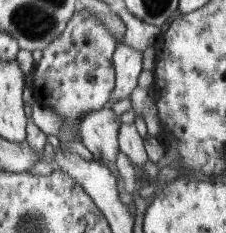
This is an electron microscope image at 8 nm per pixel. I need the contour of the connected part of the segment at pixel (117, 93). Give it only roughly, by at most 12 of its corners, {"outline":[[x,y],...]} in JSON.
{"outline":[[114,49],[116,84],[105,104],[129,98],[142,72],[142,52]]}

